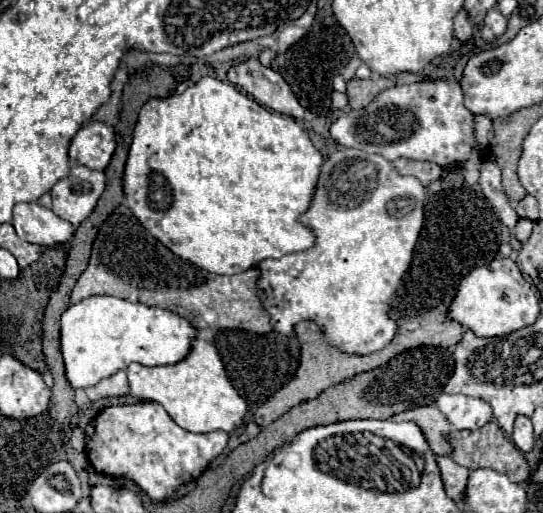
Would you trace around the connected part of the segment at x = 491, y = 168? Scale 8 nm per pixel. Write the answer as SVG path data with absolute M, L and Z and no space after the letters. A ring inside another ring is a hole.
M483 163L481 165L481 179L479 179L479 187L481 191L485 193L485 197L491 201L493 205L493 211L499 215L499 219L509 227L513 229L515 223L517 223L517 213L515 209L509 205L503 189L501 189L501 171L495 163Z

